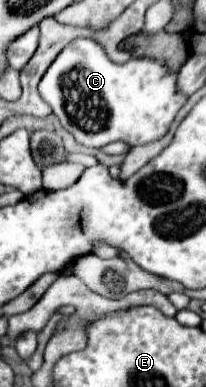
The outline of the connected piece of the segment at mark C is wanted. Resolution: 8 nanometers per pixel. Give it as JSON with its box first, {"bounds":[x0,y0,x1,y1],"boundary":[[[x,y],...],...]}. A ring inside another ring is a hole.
{"bounds":[39,38,187,148],"boundary":[[[75,38],[59,52],[39,82],[39,94],[53,108],[63,128],[67,128],[79,144],[89,148],[101,148],[117,140],[129,146],[149,144],[169,130],[175,114],[187,102],[187,96],[177,88],[177,72],[169,72],[163,62],[155,58],[131,58],[125,64],[115,64],[107,58],[103,46],[91,38]]]}

